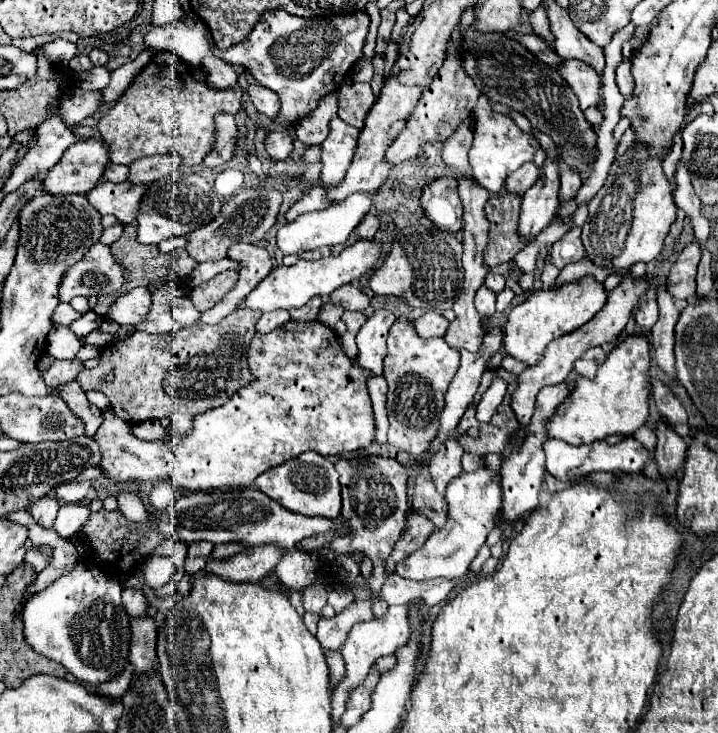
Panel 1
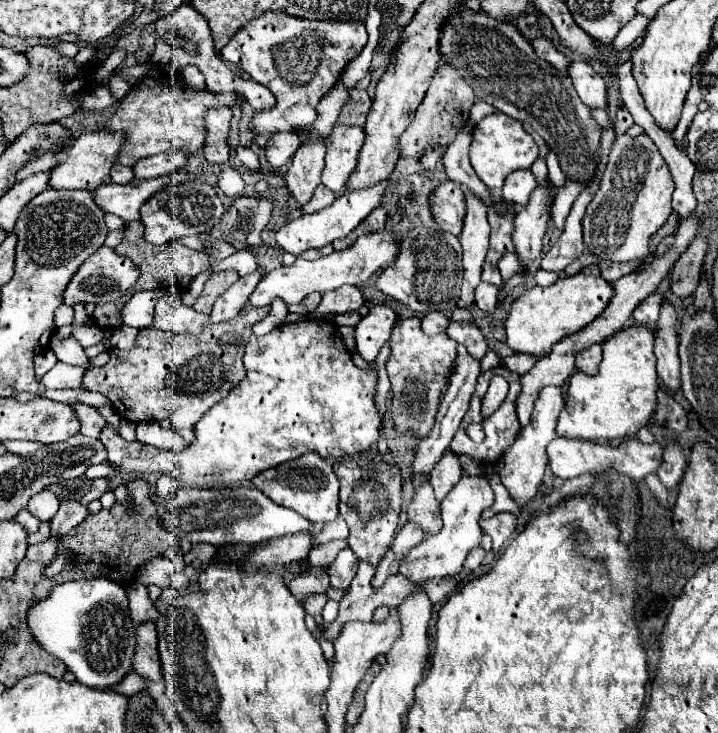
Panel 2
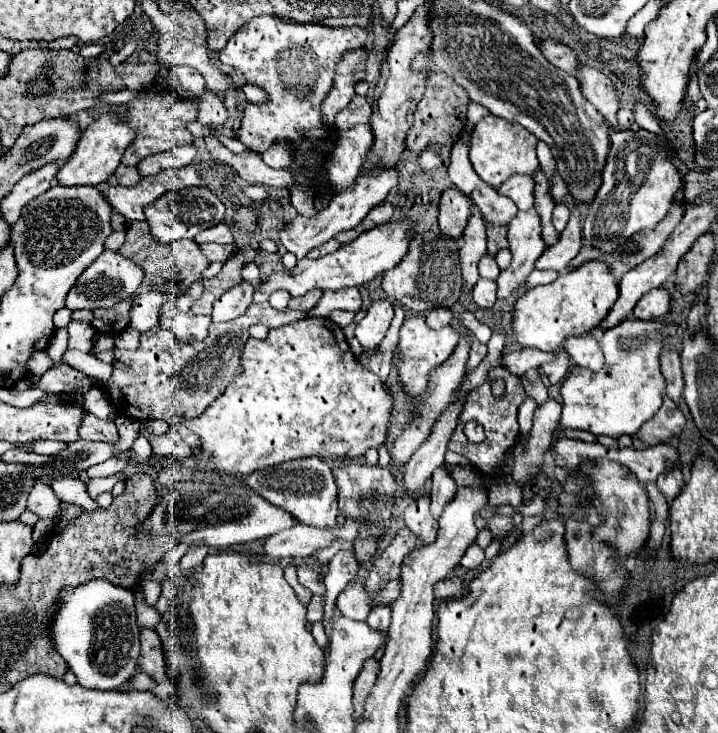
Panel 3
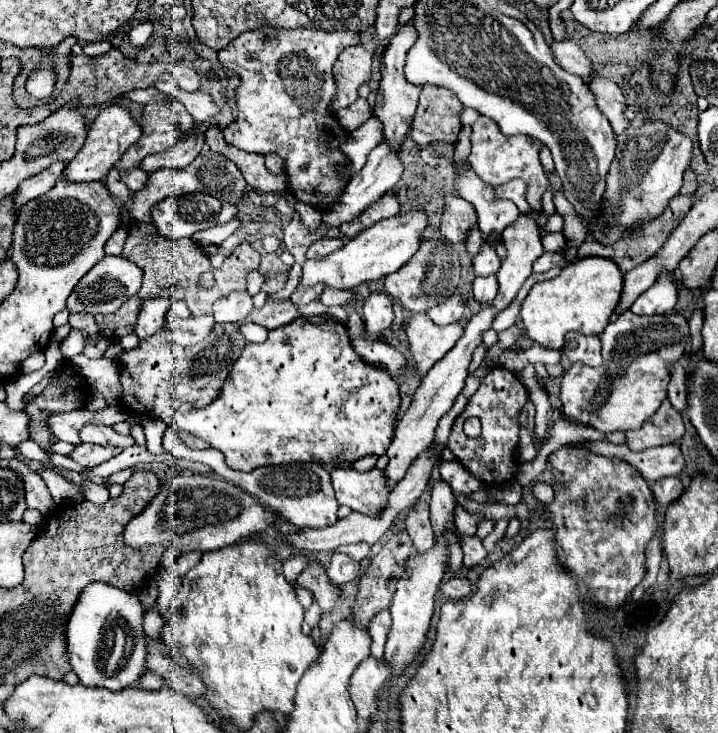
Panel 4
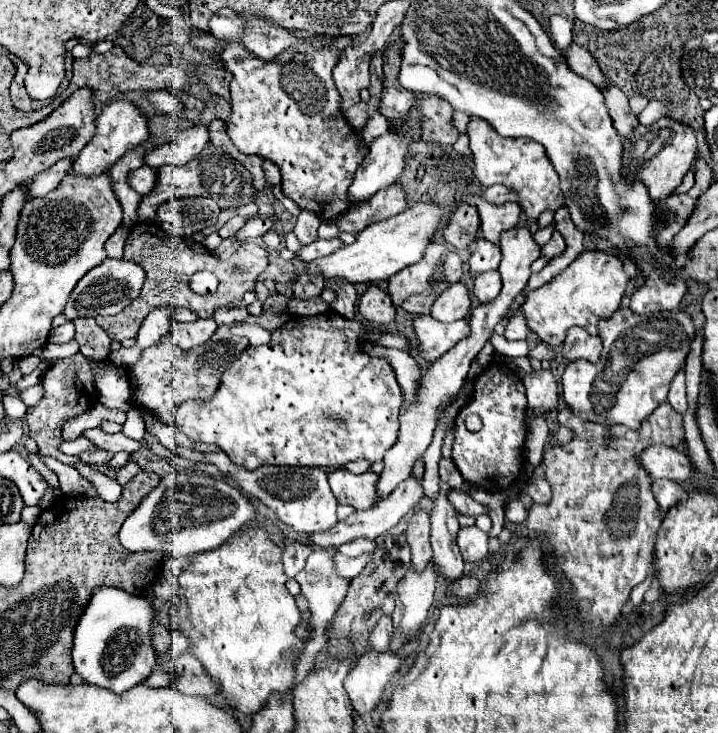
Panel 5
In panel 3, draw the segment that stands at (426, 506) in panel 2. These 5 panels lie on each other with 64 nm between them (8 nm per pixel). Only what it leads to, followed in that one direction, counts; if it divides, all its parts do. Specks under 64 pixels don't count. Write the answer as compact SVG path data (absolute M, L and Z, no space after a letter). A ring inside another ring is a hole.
M424 492L420 494L404 512L404 520L406 520L406 526L418 534L420 542L422 544L428 544L428 542L434 542L436 538L436 532L438 532L438 522L436 518L432 516L430 512L430 494Z

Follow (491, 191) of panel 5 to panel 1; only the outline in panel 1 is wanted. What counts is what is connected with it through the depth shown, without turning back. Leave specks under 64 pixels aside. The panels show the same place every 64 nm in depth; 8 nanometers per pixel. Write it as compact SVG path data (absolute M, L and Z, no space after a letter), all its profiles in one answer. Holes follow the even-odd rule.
M526 162L524 166L520 166L516 172L512 172L506 178L506 190L524 194L524 190L528 190L528 186L532 186L536 182L538 174L540 174L540 168L534 162Z

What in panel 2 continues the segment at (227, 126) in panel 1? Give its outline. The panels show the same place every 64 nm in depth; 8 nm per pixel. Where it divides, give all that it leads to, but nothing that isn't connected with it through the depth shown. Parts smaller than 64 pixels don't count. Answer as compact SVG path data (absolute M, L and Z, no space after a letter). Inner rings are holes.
M216 108L208 112L206 126L208 126L208 142L205 142L204 156L210 163L225 163L230 157L228 144L228 130L230 130L232 110Z

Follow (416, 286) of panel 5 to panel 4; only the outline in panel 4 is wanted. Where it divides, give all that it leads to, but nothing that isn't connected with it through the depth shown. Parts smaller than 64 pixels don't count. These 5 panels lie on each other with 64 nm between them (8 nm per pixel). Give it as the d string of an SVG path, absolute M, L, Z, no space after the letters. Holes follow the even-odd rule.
M422 238L418 252L394 274L388 274L384 288L390 298L398 300L410 312L428 312L432 306L446 302L458 288L460 260L456 246L438 238Z

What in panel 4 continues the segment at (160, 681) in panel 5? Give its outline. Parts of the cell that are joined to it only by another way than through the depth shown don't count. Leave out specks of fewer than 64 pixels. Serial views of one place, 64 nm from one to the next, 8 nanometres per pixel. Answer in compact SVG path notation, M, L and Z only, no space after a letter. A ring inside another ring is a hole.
M142 674L140 680L138 680L138 688L144 688L144 690L158 690L162 688L162 682L160 678L156 678L156 674Z

